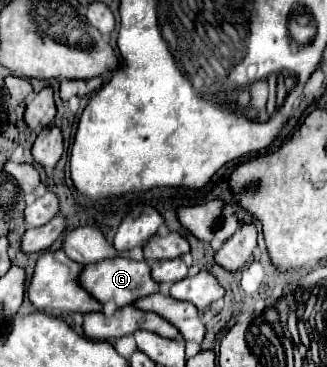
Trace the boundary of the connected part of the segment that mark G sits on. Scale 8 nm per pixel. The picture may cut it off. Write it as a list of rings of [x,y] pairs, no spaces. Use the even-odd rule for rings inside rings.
[[[128,257],[122,259],[110,259],[110,261],[100,261],[94,265],[86,265],[80,279],[78,279],[100,303],[108,303],[114,301],[116,307],[124,307],[124,305],[132,305],[134,301],[158,293],[158,283],[152,279],[152,271],[150,271],[150,263],[148,261],[134,261]]]

